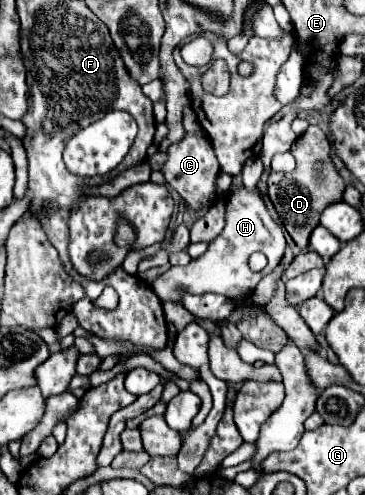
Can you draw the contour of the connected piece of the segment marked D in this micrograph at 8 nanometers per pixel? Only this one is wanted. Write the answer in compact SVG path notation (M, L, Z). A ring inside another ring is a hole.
M311 125L291 147L291 153L297 159L297 169L291 173L271 173L269 175L269 197L285 229L289 231L289 235L301 249L307 249L309 235L319 225L319 217L323 209L331 203L341 201L343 191L345 191L345 183L341 175L337 173L329 157L329 151L331 151L331 145L329 145L325 131L317 125Z

